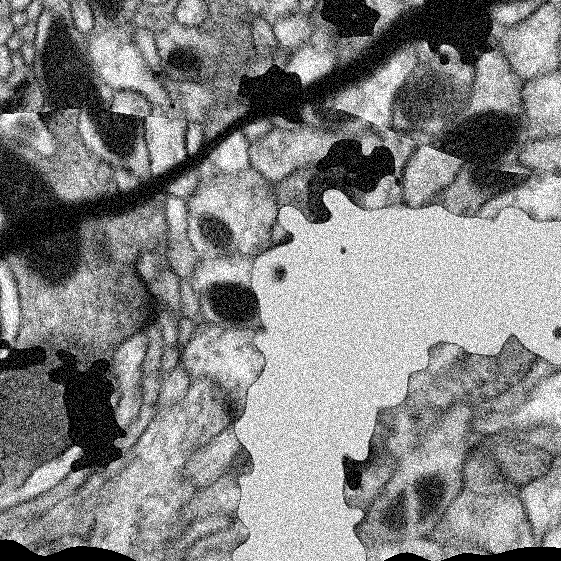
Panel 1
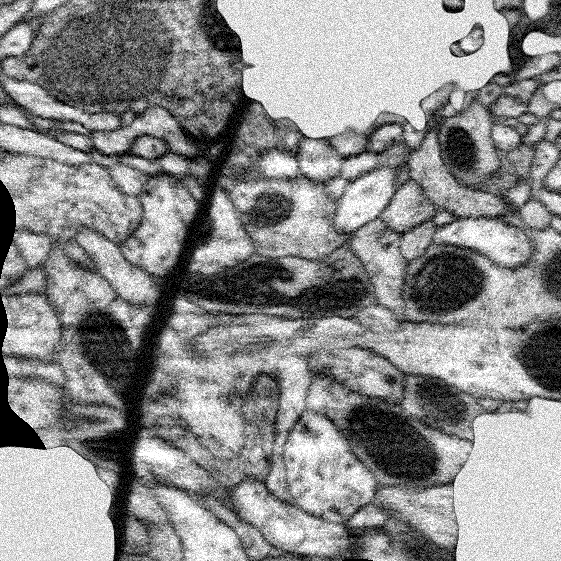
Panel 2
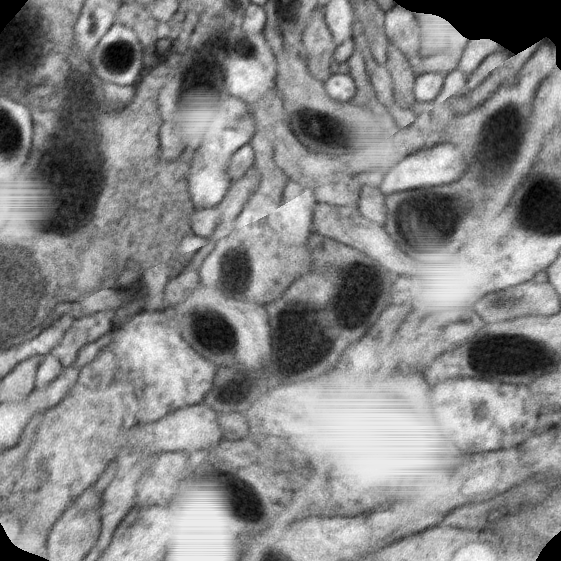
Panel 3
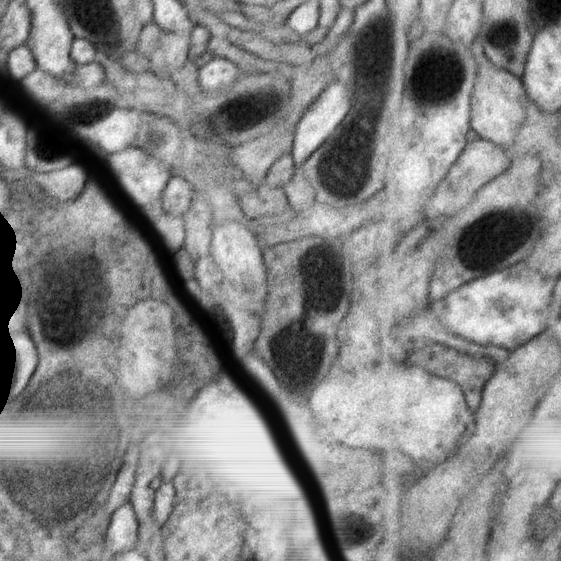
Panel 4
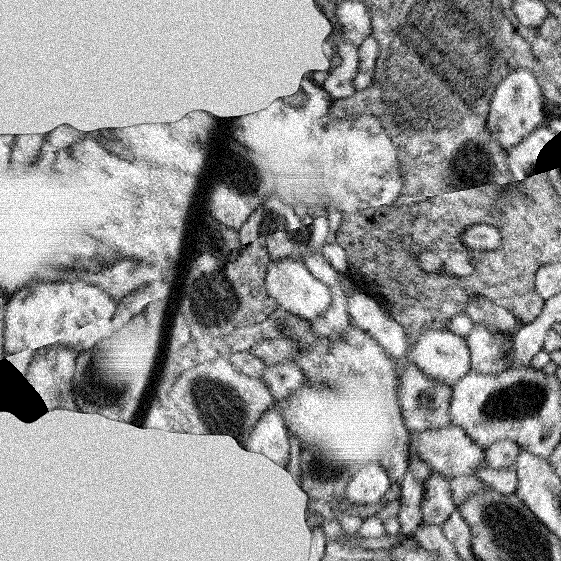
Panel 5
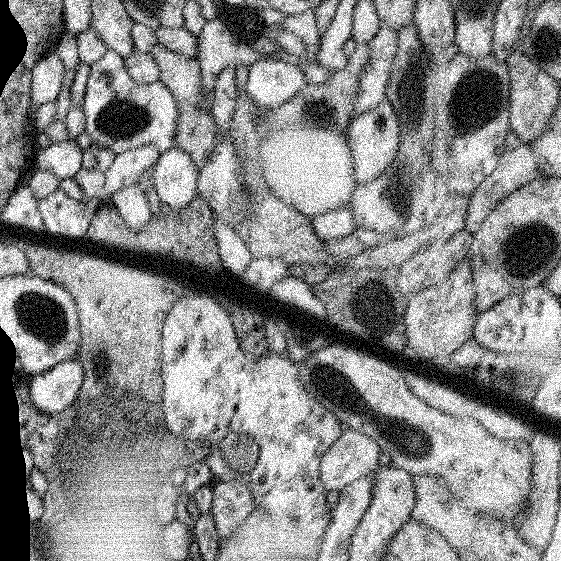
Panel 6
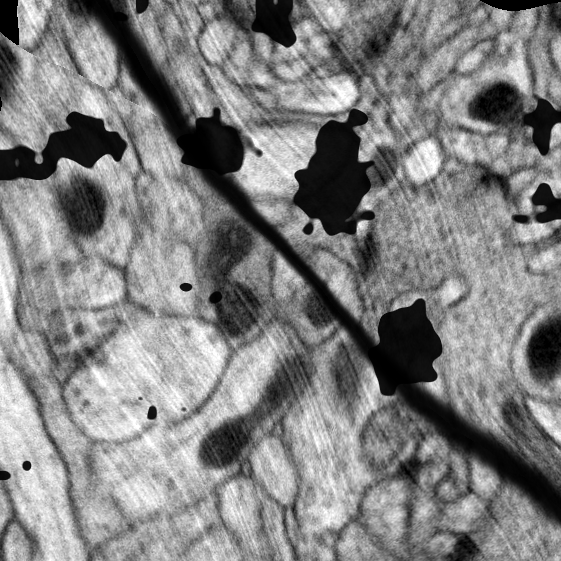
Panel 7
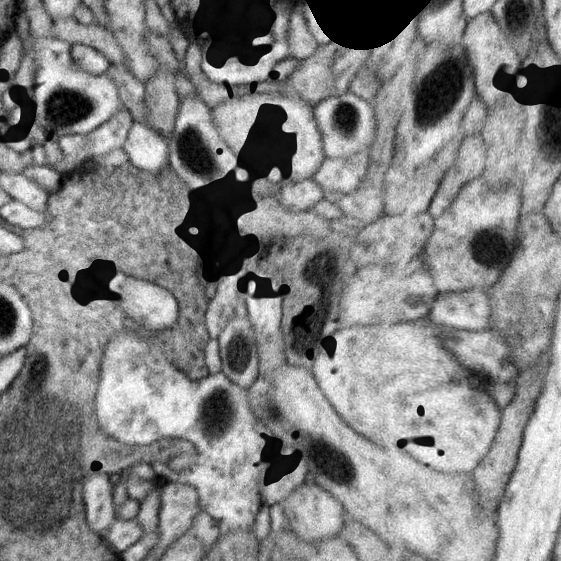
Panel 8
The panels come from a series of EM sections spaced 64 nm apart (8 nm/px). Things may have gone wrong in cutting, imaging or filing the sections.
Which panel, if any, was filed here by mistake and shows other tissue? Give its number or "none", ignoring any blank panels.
none

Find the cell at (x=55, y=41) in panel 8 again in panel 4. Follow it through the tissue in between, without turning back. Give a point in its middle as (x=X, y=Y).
(x=99, y=113)

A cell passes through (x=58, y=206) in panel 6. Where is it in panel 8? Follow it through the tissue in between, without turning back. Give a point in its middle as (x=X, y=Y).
(x=24, y=190)

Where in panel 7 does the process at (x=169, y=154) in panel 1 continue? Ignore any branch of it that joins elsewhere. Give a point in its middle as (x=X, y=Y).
(x=424, y=161)

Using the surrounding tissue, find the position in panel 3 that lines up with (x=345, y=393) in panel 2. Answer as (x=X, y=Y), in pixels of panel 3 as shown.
(x=451, y=356)

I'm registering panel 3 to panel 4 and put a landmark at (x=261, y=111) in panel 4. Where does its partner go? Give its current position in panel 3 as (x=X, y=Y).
(x=350, y=140)

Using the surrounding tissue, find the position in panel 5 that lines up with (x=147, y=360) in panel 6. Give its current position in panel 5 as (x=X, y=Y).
(x=418, y=153)

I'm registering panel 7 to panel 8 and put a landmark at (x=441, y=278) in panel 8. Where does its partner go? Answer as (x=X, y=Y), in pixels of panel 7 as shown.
(x=125, y=251)

